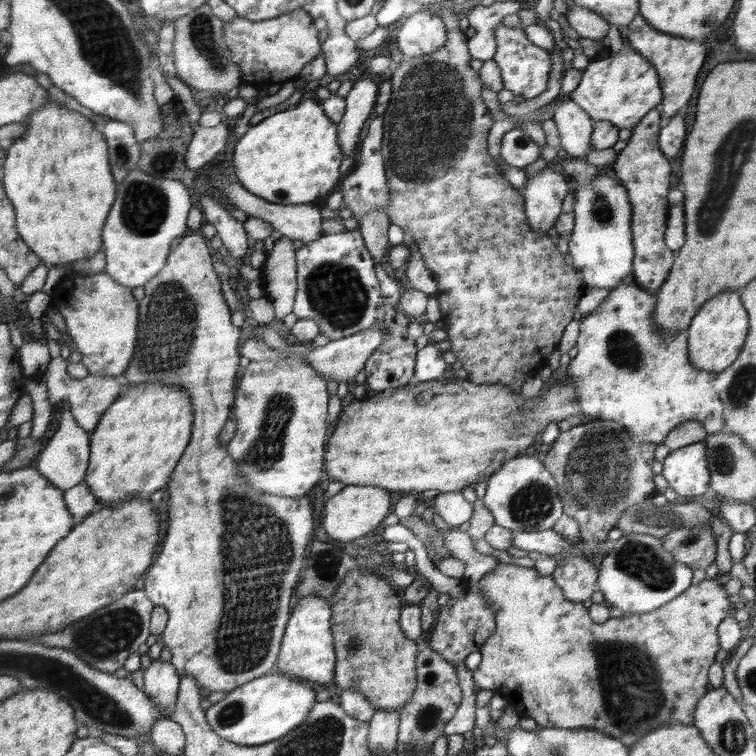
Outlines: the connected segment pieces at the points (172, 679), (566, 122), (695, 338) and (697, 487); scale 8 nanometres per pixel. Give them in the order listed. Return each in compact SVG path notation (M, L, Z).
M152 660L144 669L144 692L164 714L174 711L179 691L179 677L174 666L168 661Z
M576 102L560 104L552 114L560 134L561 147L570 156L585 156L592 152L595 120Z
M724 292L706 302L688 328L688 359L696 369L719 374L742 350L748 334L748 314L740 302L740 292Z
M706 440L670 451L663 463L662 476L680 499L690 496L700 499L709 487Z

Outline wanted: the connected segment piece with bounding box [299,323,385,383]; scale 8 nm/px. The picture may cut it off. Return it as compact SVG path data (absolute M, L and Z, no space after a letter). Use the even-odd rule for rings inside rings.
M372 326L371 329L362 330L359 333L351 334L350 336L340 338L338 340L329 341L324 346L313 346L308 353L302 353L299 356L304 357L323 378L334 378L338 383L340 381L354 381L356 375L364 368L368 357L382 343L385 326Z

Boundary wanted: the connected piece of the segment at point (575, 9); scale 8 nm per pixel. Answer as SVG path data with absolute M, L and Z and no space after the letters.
M569 3L570 7L566 13L568 24L578 32L581 37L594 40L603 40L608 32L608 21L601 14L588 9L588 7Z

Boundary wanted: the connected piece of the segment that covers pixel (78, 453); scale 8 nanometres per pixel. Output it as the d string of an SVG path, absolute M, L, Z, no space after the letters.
M68 407L64 410L62 418L60 418L60 426L58 432L48 439L48 443L44 445L44 449L34 467L41 475L44 475L60 490L68 490L83 481L90 465L91 454L91 432L84 430L78 426L73 414L68 412Z

